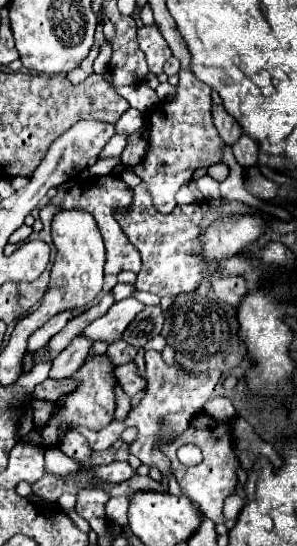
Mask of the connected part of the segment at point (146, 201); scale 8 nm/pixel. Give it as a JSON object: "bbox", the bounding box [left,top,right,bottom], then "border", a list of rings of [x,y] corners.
{"bbox":[117,185,261,297],"border":[[[137,185],[133,189],[133,203],[131,203],[131,211],[129,213],[117,213],[117,221],[121,223],[123,231],[127,233],[129,241],[139,249],[143,265],[141,271],[137,273],[137,283],[135,287],[139,291],[149,291],[155,293],[159,297],[167,297],[167,295],[179,295],[179,293],[189,293],[195,291],[197,285],[211,273],[217,271],[221,267],[223,273],[233,273],[233,275],[241,275],[247,281],[249,289],[255,289],[261,283],[261,269],[259,263],[253,259],[247,259],[243,255],[235,255],[231,259],[223,259],[217,265],[207,265],[201,257],[201,249],[199,249],[199,233],[205,231],[205,227],[211,225],[211,221],[217,221],[221,217],[233,215],[233,213],[249,213],[249,207],[237,201],[223,201],[223,199],[203,199],[191,205],[177,205],[173,213],[169,215],[161,215],[159,211],[155,211],[151,195],[147,193],[145,185]]]}

